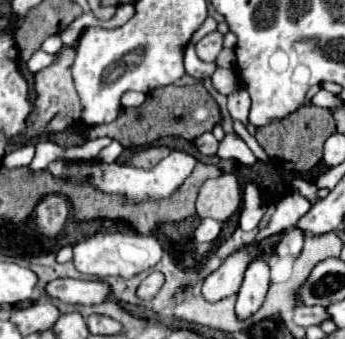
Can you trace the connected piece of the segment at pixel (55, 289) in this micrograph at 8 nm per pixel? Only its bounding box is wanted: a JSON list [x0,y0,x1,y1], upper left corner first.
[47,279,113,305]

